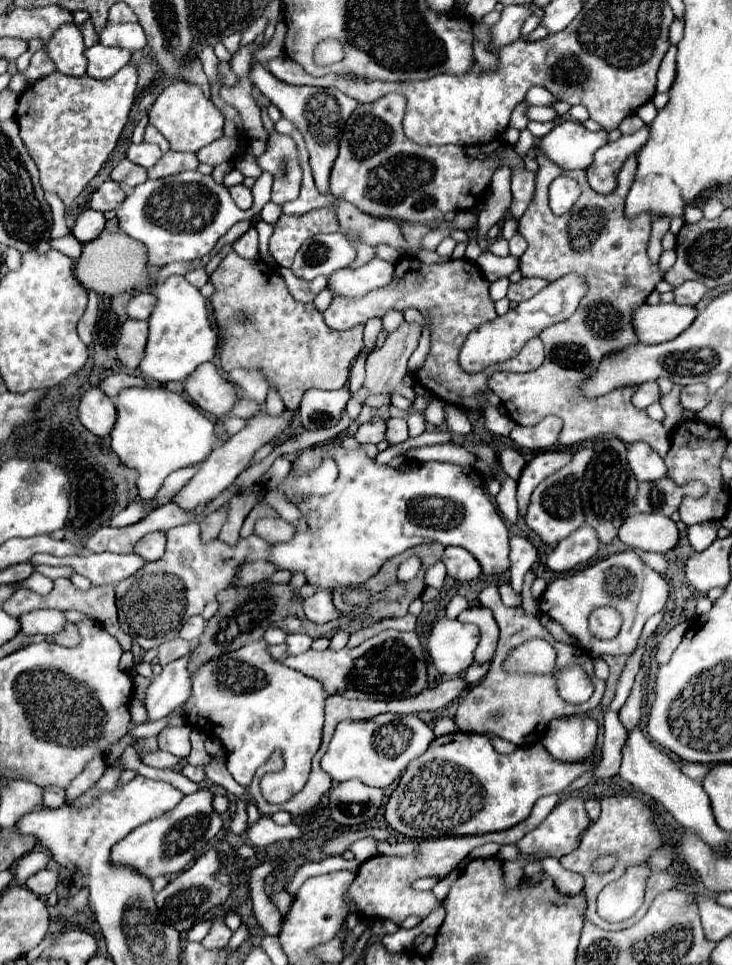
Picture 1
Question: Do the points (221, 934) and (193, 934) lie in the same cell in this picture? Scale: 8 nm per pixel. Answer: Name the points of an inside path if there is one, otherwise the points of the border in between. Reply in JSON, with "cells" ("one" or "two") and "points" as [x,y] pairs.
{"cells":"two","points":[[202,942],[205,939],[205,936],[207,936],[207,934],[209,934],[211,930],[211,918]]}

